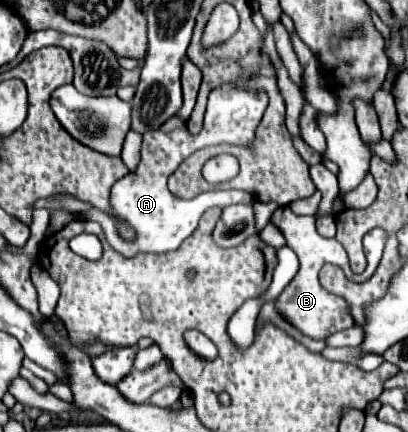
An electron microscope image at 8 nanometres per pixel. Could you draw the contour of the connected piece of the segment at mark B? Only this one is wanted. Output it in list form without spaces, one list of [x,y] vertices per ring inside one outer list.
[[[287,206],[277,208],[271,216],[271,222],[283,232],[283,236],[287,240],[287,246],[299,256],[299,264],[301,264],[297,276],[287,284],[287,288],[277,298],[279,312],[293,326],[297,326],[303,334],[307,334],[311,338],[327,338],[327,336],[331,336],[339,330],[345,330],[345,328],[353,326],[353,318],[349,314],[347,302],[343,298],[331,294],[329,290],[325,290],[319,282],[319,270],[325,264],[337,264],[349,280],[359,280],[359,274],[351,272],[345,248],[335,238],[329,240],[329,238],[323,238],[321,234],[317,234],[313,216],[297,216]]]

